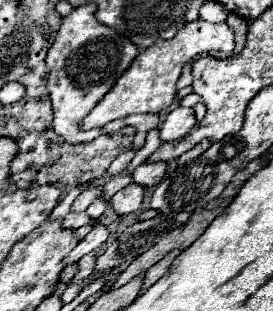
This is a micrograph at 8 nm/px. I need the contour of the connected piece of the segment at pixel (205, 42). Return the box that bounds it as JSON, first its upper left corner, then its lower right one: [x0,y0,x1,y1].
[81,20,235,130]

